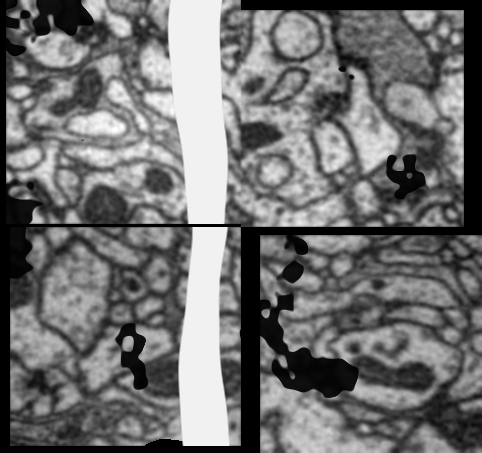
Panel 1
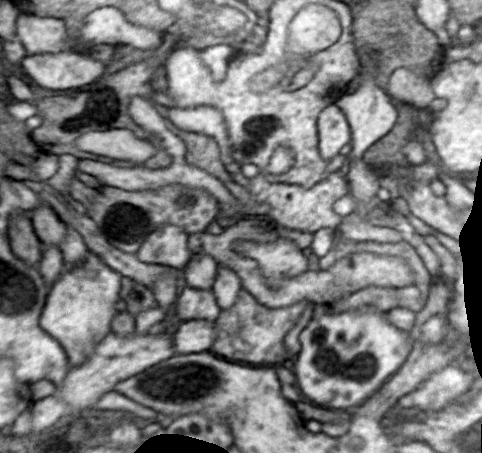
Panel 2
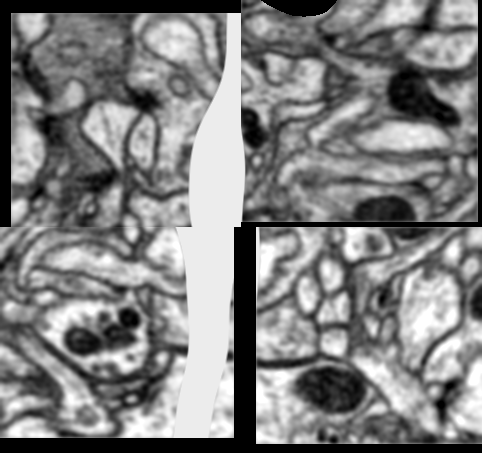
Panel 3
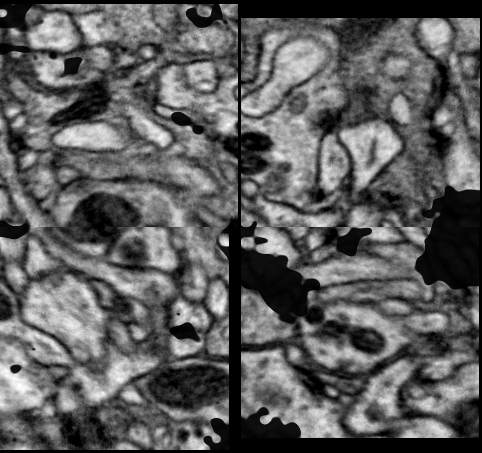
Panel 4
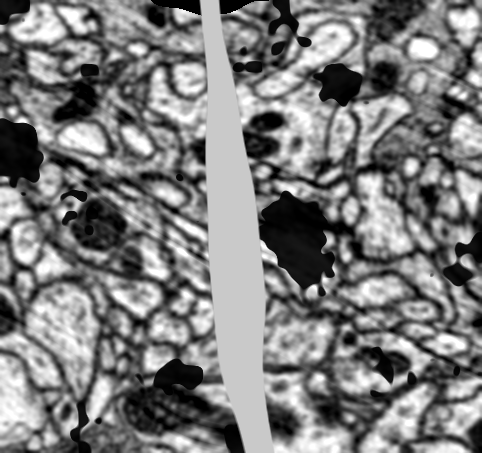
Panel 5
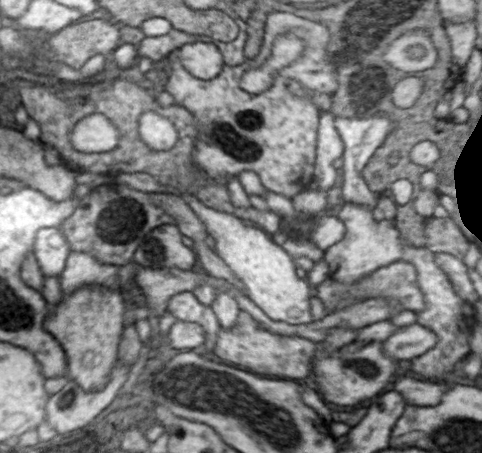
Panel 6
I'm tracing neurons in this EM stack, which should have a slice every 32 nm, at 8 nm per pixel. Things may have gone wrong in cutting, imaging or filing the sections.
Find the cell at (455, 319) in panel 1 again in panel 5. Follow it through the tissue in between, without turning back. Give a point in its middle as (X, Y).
(424, 312)

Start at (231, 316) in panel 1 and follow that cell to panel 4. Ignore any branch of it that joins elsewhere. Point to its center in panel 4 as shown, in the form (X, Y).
(184, 345)

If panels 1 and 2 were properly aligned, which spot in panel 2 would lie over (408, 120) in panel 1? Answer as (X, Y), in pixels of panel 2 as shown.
(405, 100)

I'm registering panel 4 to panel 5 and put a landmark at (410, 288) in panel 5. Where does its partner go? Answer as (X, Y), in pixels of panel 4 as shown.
(384, 269)

